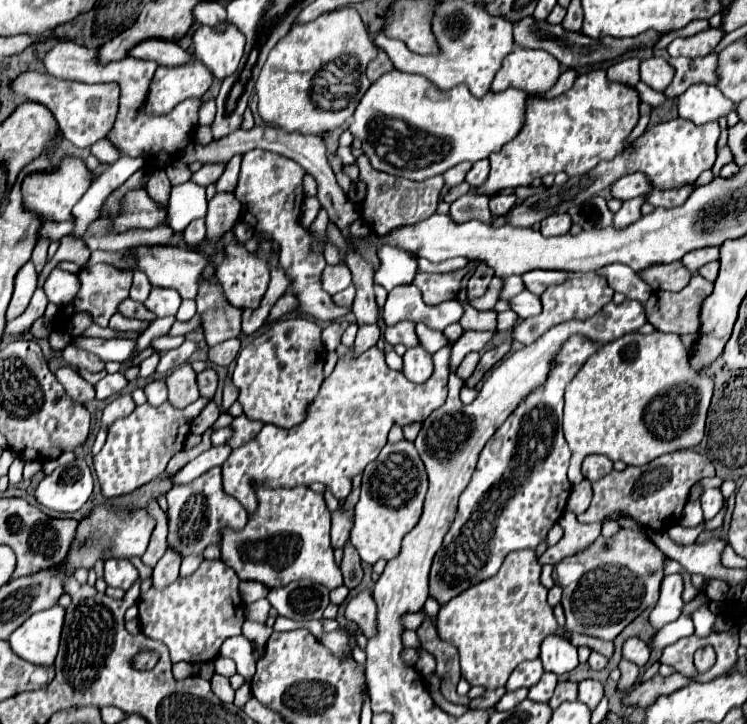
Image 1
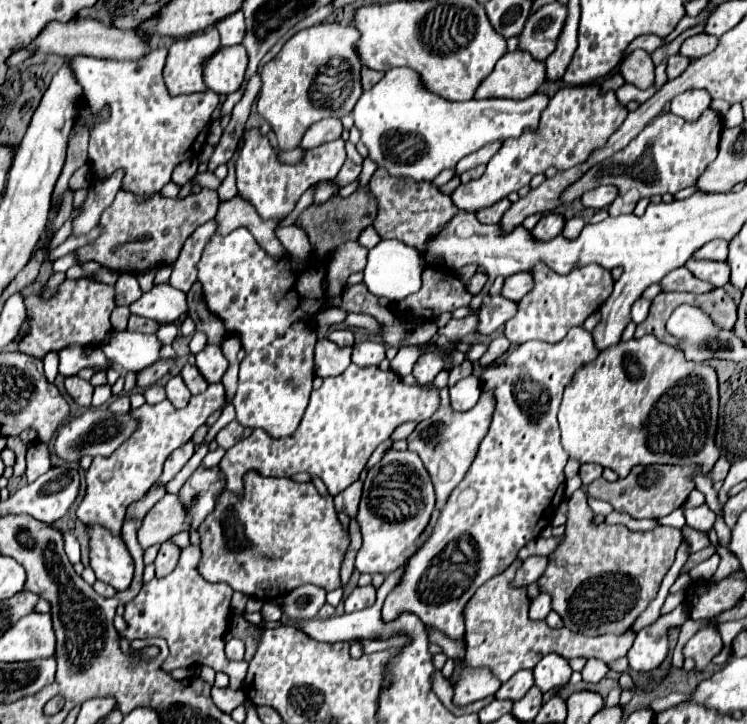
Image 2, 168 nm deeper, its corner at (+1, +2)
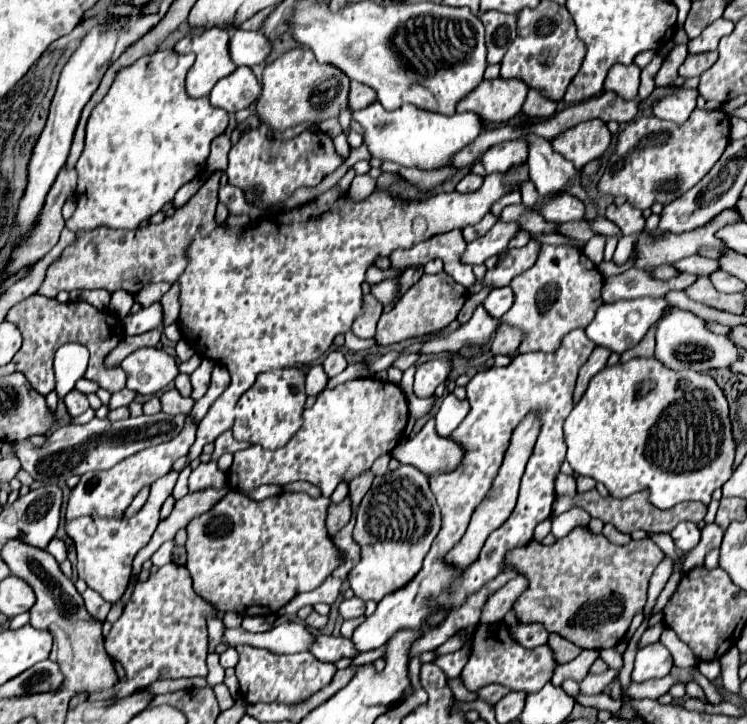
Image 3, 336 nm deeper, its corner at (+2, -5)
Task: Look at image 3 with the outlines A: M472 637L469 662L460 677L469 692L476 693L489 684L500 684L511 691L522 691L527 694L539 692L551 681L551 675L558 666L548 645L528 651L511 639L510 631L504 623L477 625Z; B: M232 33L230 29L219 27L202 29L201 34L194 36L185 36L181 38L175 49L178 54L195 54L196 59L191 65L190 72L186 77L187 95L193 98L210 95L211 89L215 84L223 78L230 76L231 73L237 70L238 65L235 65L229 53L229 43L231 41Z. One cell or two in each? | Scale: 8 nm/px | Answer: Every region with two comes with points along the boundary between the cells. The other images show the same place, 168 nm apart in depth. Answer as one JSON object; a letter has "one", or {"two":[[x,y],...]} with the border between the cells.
{"A":"one","B":"one"}

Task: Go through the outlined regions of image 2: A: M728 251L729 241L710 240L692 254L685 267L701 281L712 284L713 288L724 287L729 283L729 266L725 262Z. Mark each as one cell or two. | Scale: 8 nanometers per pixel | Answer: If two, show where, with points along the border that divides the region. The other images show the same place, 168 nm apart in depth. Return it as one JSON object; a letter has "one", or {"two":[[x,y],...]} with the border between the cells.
{"A":{"two":[[692,258],[708,259],[724,261]]}}

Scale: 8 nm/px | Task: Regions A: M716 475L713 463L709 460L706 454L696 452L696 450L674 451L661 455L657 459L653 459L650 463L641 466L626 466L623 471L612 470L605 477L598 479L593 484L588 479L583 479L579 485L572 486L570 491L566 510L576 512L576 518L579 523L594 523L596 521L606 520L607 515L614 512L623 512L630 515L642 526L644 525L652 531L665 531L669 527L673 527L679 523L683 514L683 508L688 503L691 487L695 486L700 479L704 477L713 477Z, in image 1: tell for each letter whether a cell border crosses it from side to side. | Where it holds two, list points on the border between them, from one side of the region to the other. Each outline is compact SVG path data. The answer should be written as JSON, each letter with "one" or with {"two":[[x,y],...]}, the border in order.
{"A":{"two":[[592,484],[589,504],[585,510],[577,513]]}}

